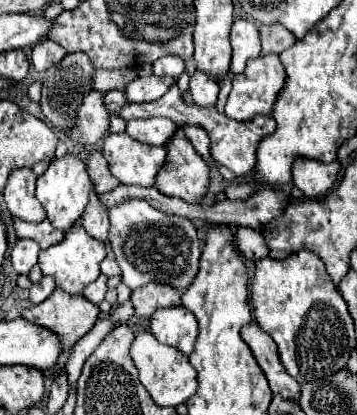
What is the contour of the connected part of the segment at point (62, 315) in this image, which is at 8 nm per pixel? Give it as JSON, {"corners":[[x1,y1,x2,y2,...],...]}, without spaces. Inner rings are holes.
{"corners":[[56,289,46,301,22,313,24,319,58,333,66,351,94,327,98,315,100,309,84,295,68,295,62,289]]}

